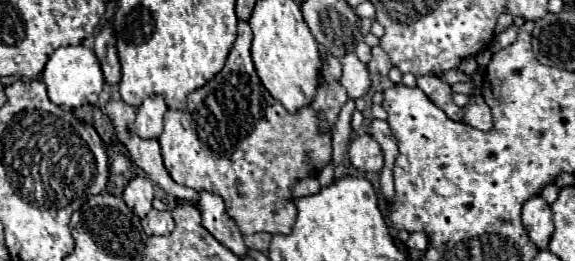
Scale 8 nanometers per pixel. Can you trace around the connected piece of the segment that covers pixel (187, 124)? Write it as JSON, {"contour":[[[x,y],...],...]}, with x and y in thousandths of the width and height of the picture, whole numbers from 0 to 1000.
{"contour":[[[414,84],[414,146],[386,276],[327,368],[323,421],[292,414],[278,567],[299,690],[383,743],[421,897],[501,897],[515,835],[504,728],[522,682],[550,674],[577,613],[577,536],[553,513],[543,414],[529,406],[504,437],[470,368],[442,268],[435,161],[431,84]]]}

